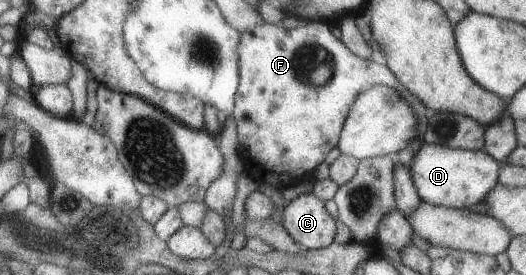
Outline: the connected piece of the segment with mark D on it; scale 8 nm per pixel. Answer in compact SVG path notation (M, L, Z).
M422 144L413 155L409 172L418 197L427 204L452 209L469 209L497 186L498 162L483 150L468 151Z

